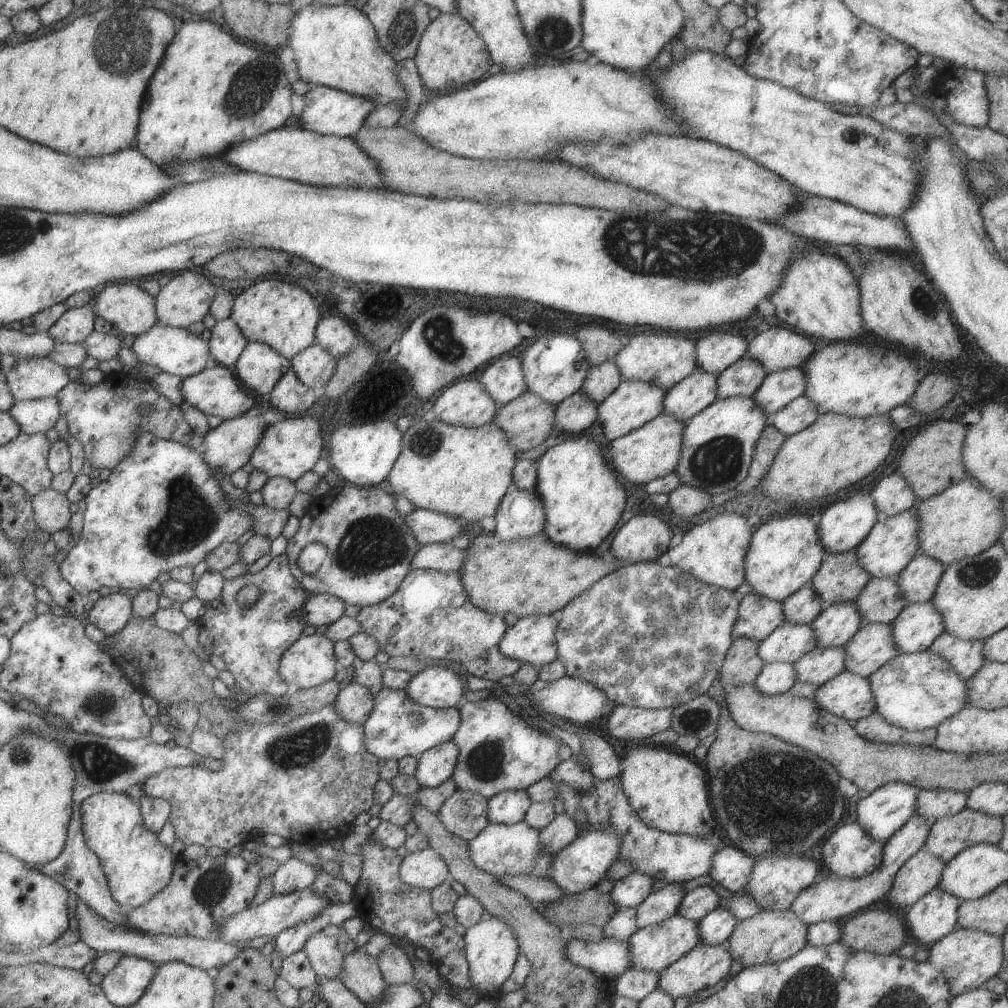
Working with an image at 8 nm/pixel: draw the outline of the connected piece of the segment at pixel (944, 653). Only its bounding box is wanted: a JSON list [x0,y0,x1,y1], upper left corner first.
[928,631,986,681]

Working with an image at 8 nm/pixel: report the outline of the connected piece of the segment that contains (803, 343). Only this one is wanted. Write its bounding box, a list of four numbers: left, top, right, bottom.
[746,327,816,373]

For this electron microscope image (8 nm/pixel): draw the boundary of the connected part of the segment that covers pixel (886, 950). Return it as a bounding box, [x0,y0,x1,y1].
[838,910,906,955]

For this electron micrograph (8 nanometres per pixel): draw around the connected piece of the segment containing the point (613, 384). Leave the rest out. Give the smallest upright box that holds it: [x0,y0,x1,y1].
[581,362,622,403]

